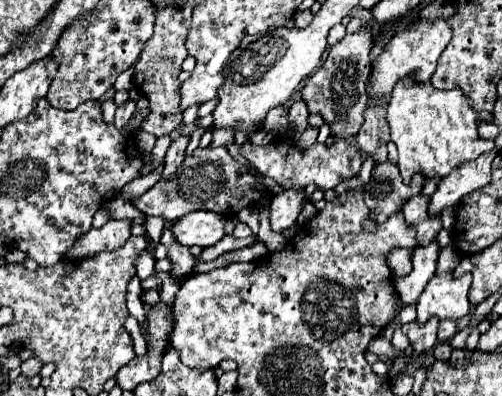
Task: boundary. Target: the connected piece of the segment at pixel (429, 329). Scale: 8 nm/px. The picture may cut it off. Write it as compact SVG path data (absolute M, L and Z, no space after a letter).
M432 317L432 319L428 319L428 323L424 323L424 325L412 321L412 323L406 323L406 325L402 327L402 331L404 331L404 335L410 339L410 345L414 347L416 355L420 355L420 353L424 353L424 351L432 351L432 349L434 349L436 341L438 341L438 339L436 339L438 319Z

